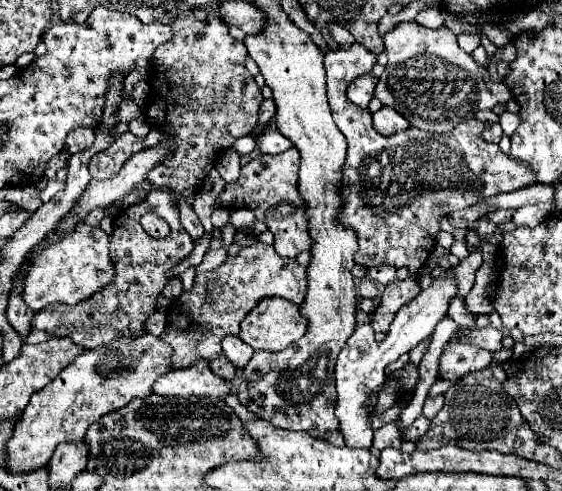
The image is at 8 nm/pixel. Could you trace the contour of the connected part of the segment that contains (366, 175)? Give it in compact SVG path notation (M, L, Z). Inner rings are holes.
M329 23L329 29L339 43L339 49L325 55L327 95L333 119L347 139L347 159L343 169L345 198L339 221L355 233L361 233L357 235L355 263L365 267L381 263L409 267L411 275L417 275L427 263L427 257L435 247L435 237L441 231L441 205L447 205L451 213L475 205L485 197L535 185L533 169L529 169L525 161L513 161L513 157L505 155L499 145L485 143L481 139L481 121L475 117L441 135L415 127L389 137L379 135L371 125L369 111L353 105L345 95L347 85L355 77L369 73L377 57L363 49L363 45L357 45L341 25Z

